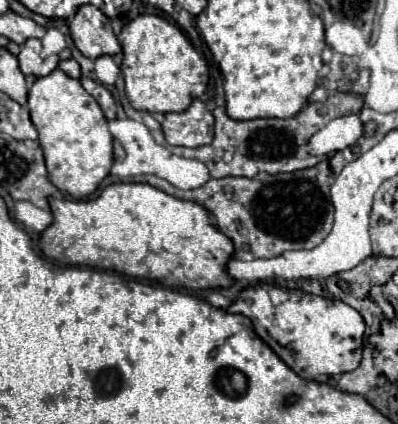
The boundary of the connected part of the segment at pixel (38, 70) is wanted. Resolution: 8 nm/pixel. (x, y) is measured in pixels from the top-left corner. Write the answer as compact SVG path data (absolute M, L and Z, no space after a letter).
M29 38L19 52L19 66L23 74L33 74L33 76L47 76L53 72L59 64L59 56L43 54L43 46L37 38Z

